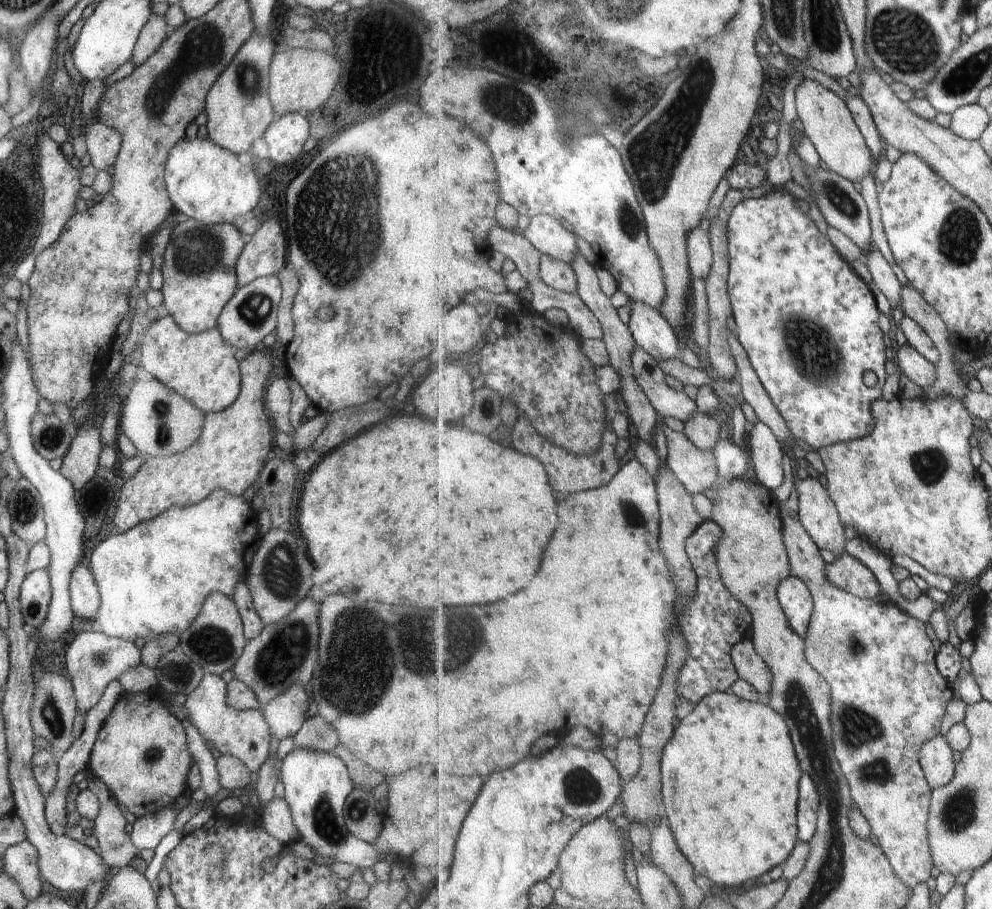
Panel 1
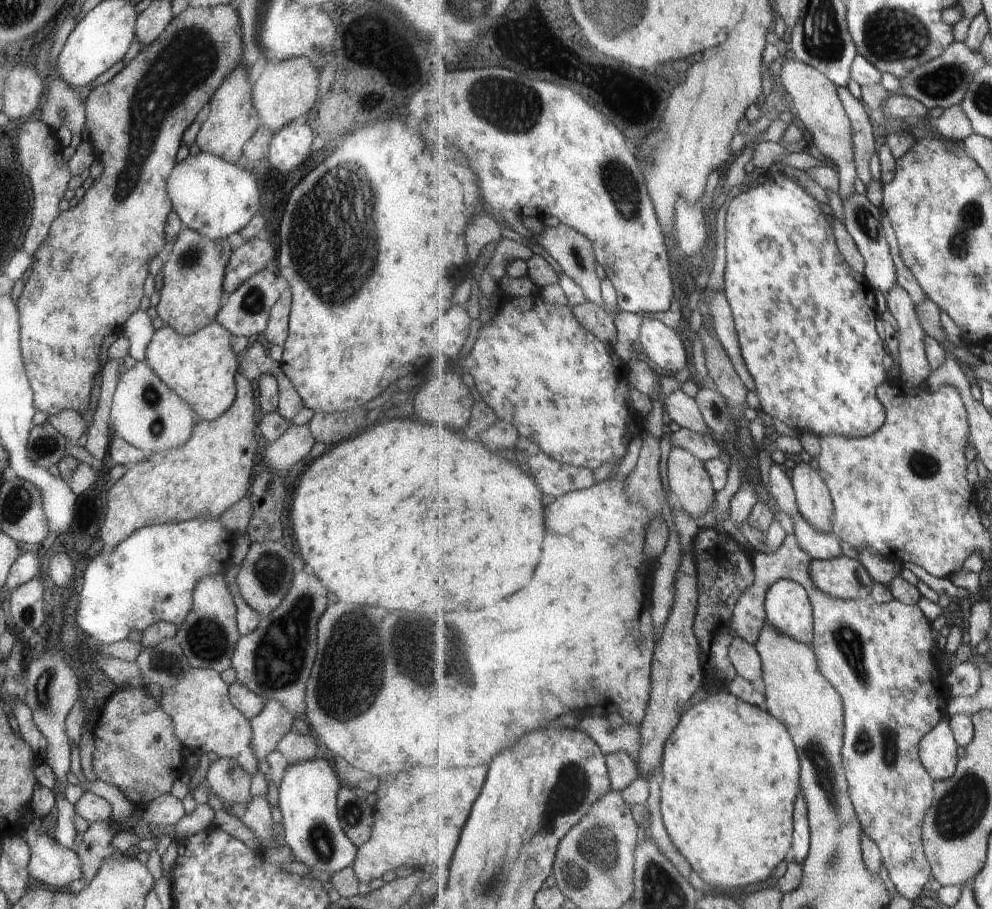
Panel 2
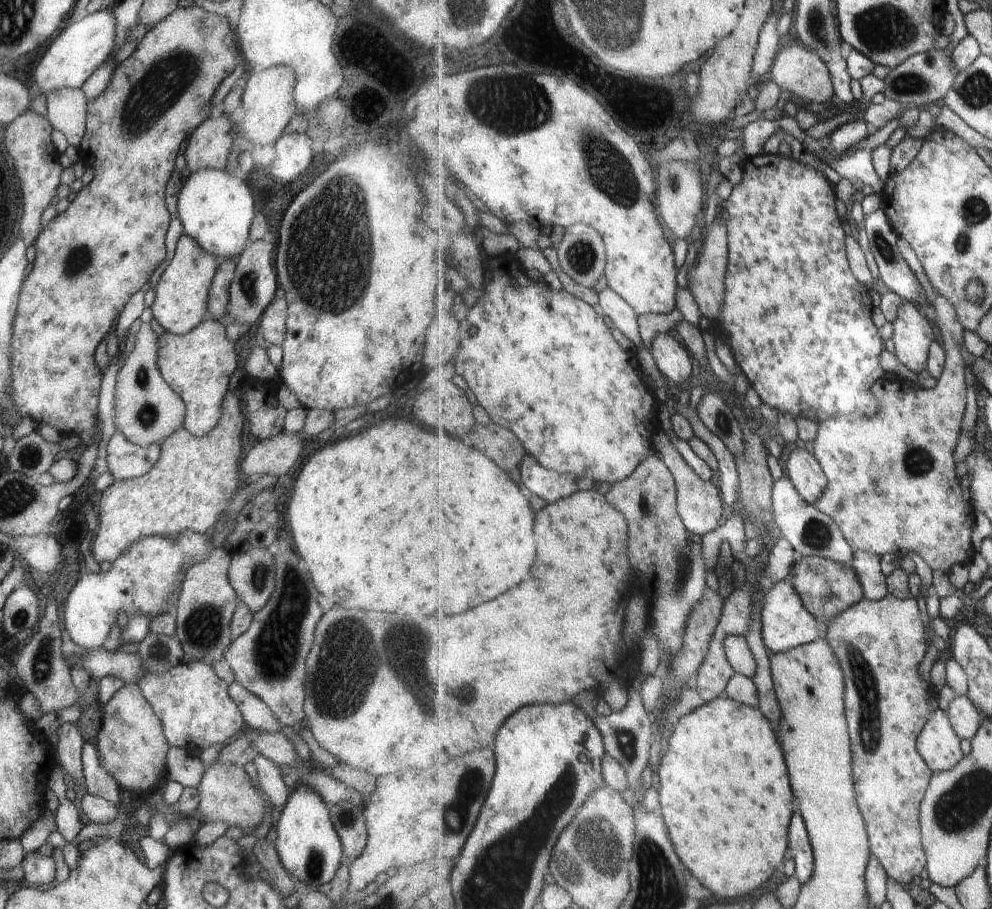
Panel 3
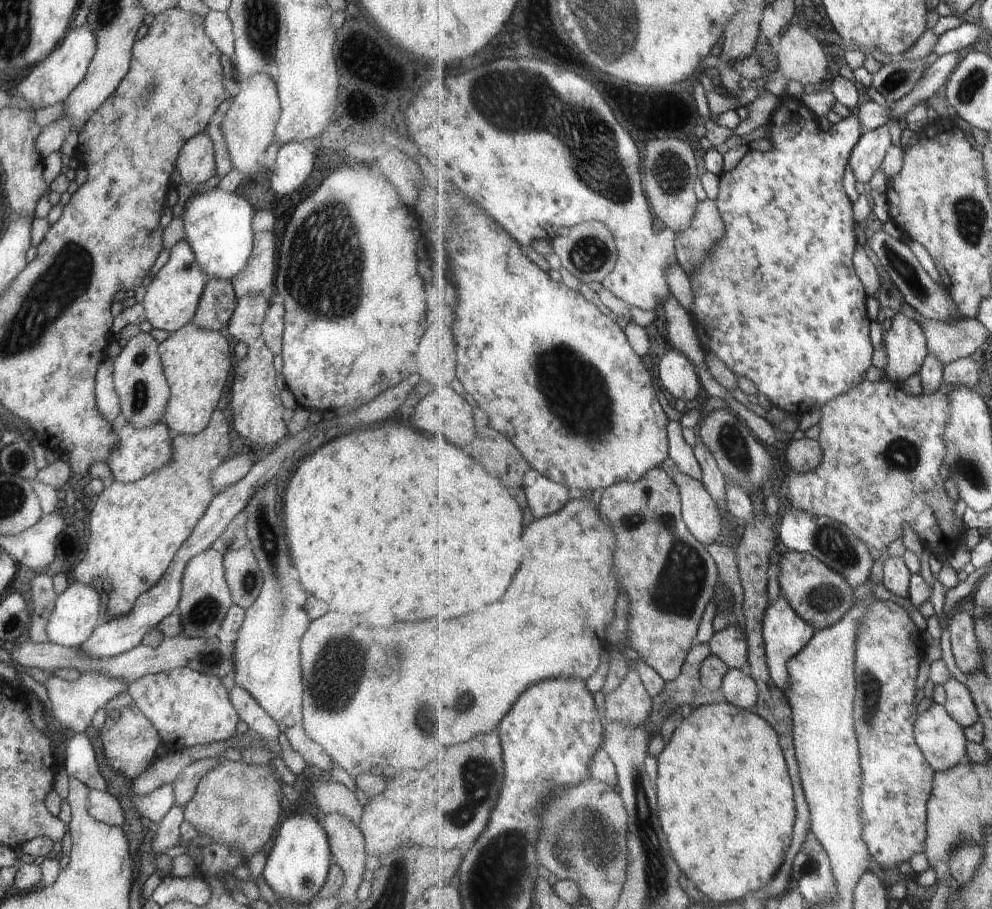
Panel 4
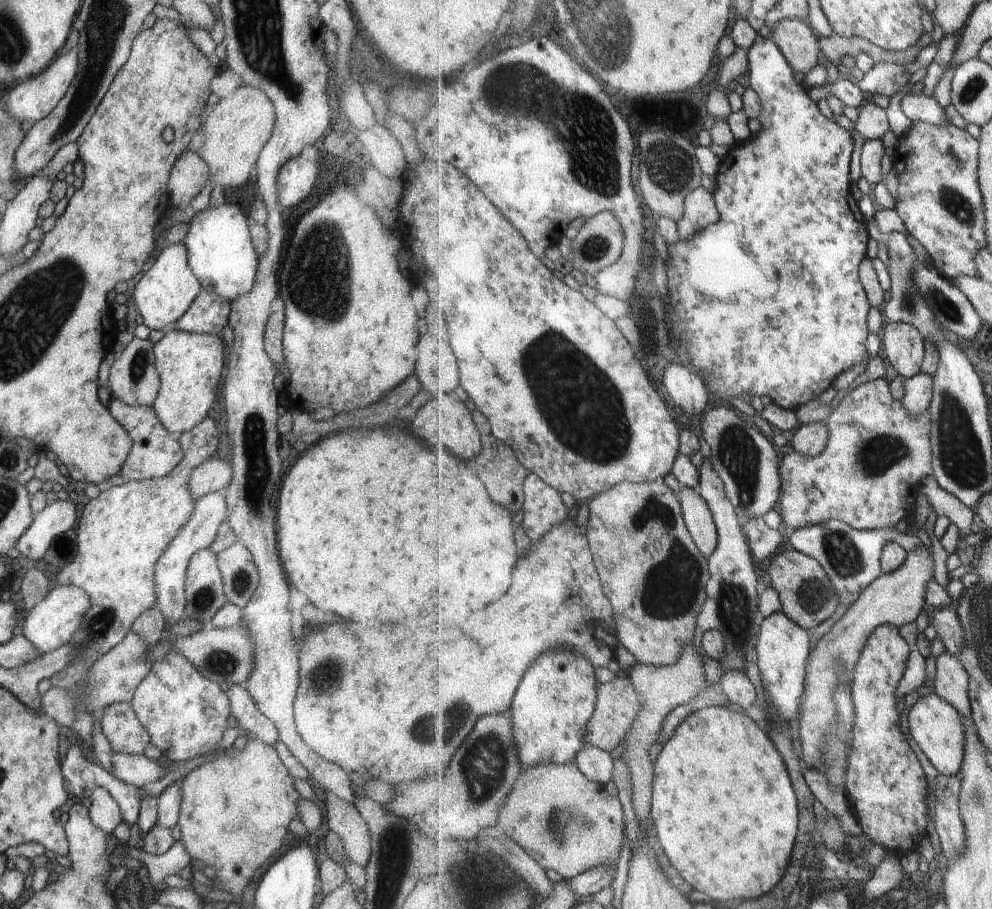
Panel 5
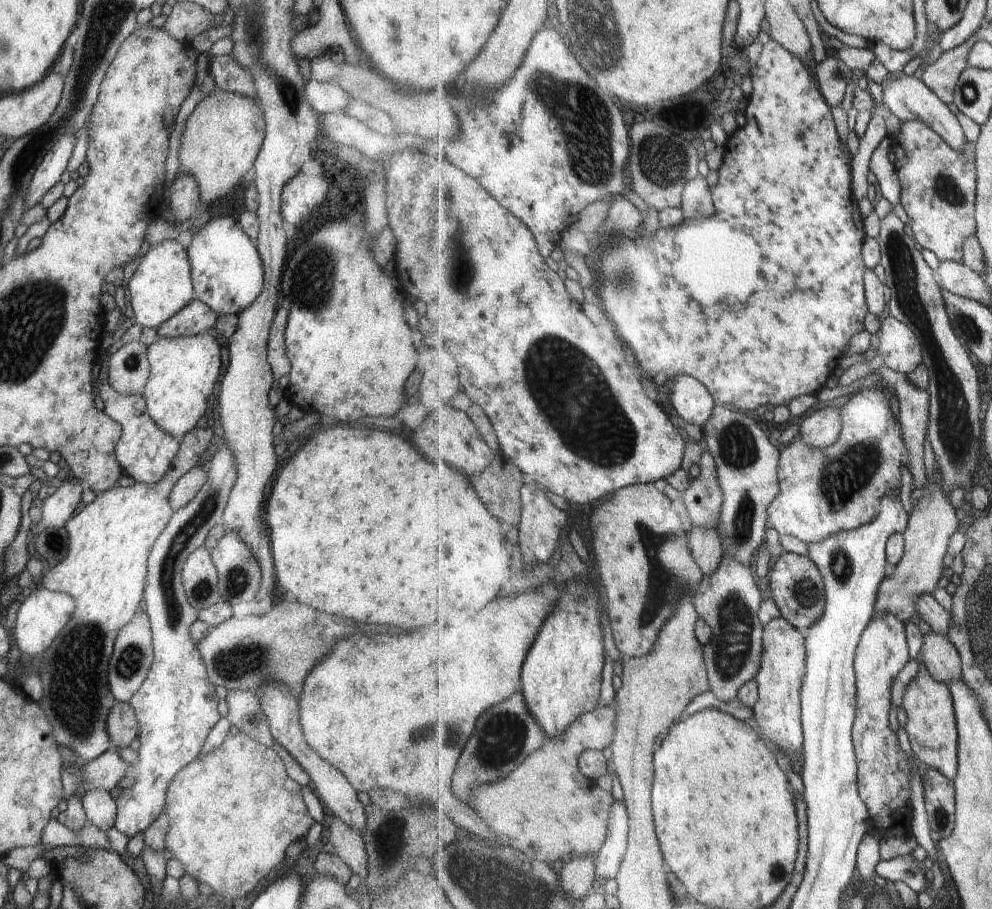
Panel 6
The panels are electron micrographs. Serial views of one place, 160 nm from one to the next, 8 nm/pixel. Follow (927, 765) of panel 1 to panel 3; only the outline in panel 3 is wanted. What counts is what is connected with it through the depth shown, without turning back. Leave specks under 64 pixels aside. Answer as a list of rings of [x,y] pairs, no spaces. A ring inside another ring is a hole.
[[[937,709],[917,741],[921,756],[934,773],[953,770],[963,760],[961,737],[956,733],[948,711]]]

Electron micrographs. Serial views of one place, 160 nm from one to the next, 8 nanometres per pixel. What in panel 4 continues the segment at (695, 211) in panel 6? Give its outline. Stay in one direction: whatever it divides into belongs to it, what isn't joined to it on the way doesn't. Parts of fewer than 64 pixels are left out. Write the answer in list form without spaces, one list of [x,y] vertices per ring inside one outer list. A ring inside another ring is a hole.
[[[705,199],[697,202],[692,226],[676,233],[676,256],[689,277],[699,272],[725,234],[726,225],[716,201]]]

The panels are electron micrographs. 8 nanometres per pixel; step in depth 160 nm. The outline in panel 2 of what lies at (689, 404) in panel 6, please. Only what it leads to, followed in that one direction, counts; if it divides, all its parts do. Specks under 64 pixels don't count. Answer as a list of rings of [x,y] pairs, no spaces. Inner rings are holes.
[[[645,317],[639,340],[650,360],[676,375],[687,366],[687,350],[677,333],[663,322]]]

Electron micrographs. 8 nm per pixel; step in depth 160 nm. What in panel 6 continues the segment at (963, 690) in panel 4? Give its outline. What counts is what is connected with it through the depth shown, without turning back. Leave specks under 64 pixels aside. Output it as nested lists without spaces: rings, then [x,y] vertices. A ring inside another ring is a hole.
[[[931,631],[923,635],[923,641],[920,660],[926,663],[937,682],[949,685],[964,678],[960,652],[947,635]]]

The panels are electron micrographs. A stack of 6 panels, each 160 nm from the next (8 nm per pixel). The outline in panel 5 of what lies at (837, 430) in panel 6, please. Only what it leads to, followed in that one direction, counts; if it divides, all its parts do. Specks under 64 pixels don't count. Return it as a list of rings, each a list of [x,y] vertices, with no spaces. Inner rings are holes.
[[[826,421],[800,425],[791,442],[797,452],[805,456],[818,456],[827,449],[829,426]]]

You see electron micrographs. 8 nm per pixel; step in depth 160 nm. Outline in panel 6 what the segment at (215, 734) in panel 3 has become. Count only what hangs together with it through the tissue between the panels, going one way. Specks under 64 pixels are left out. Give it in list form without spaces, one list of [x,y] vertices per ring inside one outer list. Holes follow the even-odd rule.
[[[221,441],[205,467],[205,482],[185,506],[171,514],[169,522],[155,538],[146,561],[142,598],[150,628],[153,657],[145,681],[128,701],[134,711],[140,743],[135,751],[137,762],[128,773],[134,783],[129,788],[123,788],[114,799],[116,814],[113,827],[128,838],[141,834],[164,811],[169,782],[177,770],[200,754],[211,726],[220,718],[216,687],[208,679],[201,654],[189,635],[189,626],[197,619],[197,611],[187,603],[180,573],[185,558],[203,545],[209,528],[213,528],[219,521],[225,509],[237,476],[229,446]]]

